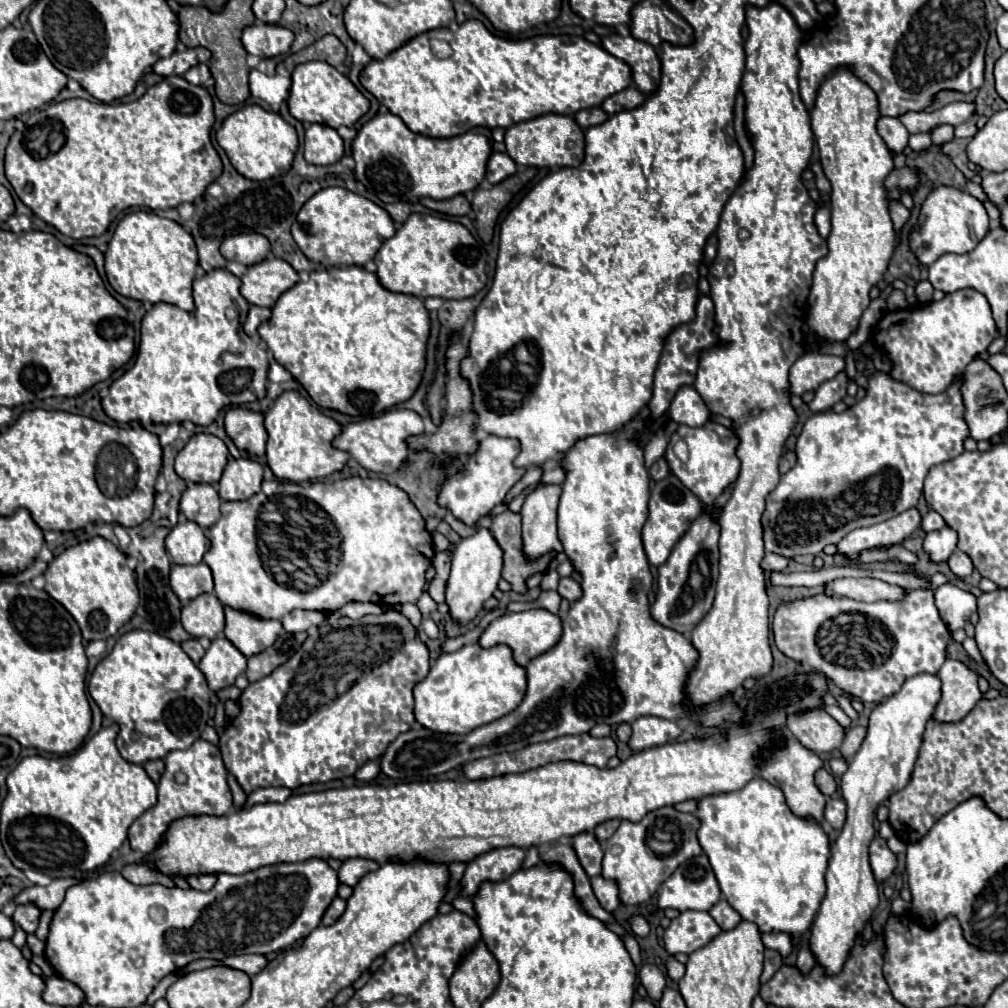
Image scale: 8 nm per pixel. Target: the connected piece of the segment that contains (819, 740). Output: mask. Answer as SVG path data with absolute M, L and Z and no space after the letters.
M810 708L810 712L786 716L786 728L816 754L832 752L844 740L844 728L824 708Z

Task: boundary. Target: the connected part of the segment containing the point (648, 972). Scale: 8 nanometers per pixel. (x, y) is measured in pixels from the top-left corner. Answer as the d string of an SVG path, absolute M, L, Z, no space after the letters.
M644 964L642 968L640 968L640 982L642 982L642 986L646 988L646 992L648 992L648 996L652 998L652 1000L660 1000L662 998L662 992L666 990L666 978L664 978L664 974L658 970L658 966L654 966L654 964Z

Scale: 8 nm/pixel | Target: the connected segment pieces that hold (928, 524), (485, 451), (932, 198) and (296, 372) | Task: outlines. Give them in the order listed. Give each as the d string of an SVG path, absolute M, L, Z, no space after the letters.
M928 510L928 514L922 518L922 530L926 530L926 532L940 530L940 528L944 528L944 526L946 526L946 522L944 522L942 516L940 516L938 512L934 512L934 510Z
M482 430L476 434L480 440L478 452L466 460L464 472L450 476L450 480L444 484L438 496L438 504L448 508L456 518L460 518L468 526L476 524L482 514L490 512L496 504L500 504L506 498L508 490L526 474L526 468L514 466L514 438L500 438Z
M940 186L932 190L932 194L922 204L922 216L918 228L910 236L910 246L916 252L918 260L930 266L938 256L952 252L952 254L966 254L972 252L982 236L990 230L990 220L986 214L984 204L968 192Z
M360 266L310 272L306 282L298 282L278 298L270 320L258 328L274 360L304 386L318 406L350 416L378 416L414 394L426 364L428 332L430 318L420 298L386 290L376 274Z

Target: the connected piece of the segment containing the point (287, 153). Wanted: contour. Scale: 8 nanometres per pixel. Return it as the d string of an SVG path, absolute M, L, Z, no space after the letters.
M256 104L242 106L238 112L230 114L216 132L216 140L220 148L228 154L232 166L250 180L276 178L282 172L288 172L294 160L294 152L298 148L296 130L276 112L266 112Z

